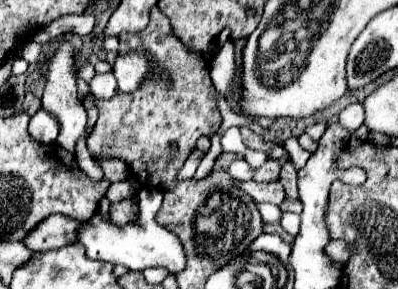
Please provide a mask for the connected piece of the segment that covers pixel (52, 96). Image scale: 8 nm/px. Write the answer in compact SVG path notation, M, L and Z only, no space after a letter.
M61 45L55 55L49 61L49 71L47 71L47 85L45 85L45 93L43 93L43 107L53 113L53 117L59 121L59 137L57 137L57 145L63 147L69 153L75 153L75 145L81 137L87 137L87 113L85 107L77 95L77 83L75 83L75 55L73 55L73 47L71 45Z

